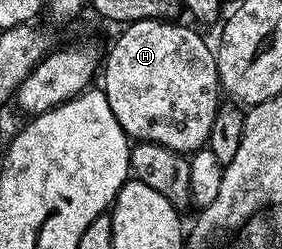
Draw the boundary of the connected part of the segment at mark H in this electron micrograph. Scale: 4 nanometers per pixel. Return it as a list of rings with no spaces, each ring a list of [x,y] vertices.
[[[152,19],[150,21],[132,21],[126,26],[127,29],[111,45],[111,50],[106,50],[105,60],[101,65],[101,88],[103,94],[109,99],[109,107],[113,115],[117,115],[117,123],[127,132],[128,138],[135,141],[148,141],[149,143],[161,143],[161,147],[169,147],[173,151],[190,155],[197,149],[204,148],[209,139],[209,127],[213,127],[213,119],[217,115],[221,104],[221,90],[219,88],[219,72],[215,62],[215,53],[203,42],[199,33],[194,33],[187,25],[174,25],[176,22],[171,19]]]

